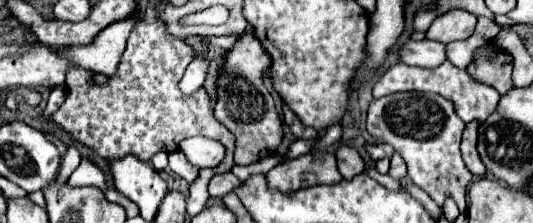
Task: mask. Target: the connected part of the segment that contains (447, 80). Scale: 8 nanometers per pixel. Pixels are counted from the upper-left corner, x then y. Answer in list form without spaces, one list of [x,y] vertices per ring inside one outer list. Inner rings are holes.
[[[445,61],[435,69],[421,69],[421,67],[409,67],[403,63],[397,63],[393,67],[389,67],[383,77],[375,83],[373,87],[373,97],[383,97],[383,95],[391,95],[397,91],[431,91],[431,93],[439,93],[443,97],[447,97],[449,101],[453,101],[457,105],[457,115],[465,121],[477,121],[479,125],[485,123],[485,119],[495,111],[497,103],[499,103],[499,93],[483,83],[477,83],[469,77],[469,73],[465,69],[457,69],[453,63]]]

